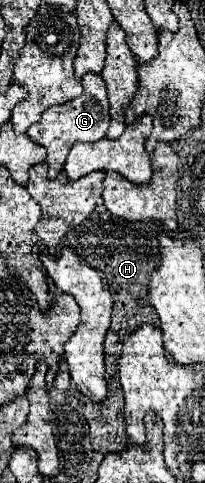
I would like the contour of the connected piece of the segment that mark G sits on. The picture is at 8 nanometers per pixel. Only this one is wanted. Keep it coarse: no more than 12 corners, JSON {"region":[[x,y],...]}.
{"region":[[100,74],[84,94],[48,108],[28,136],[48,150],[54,180],[76,142],[106,136],[110,114]]}

